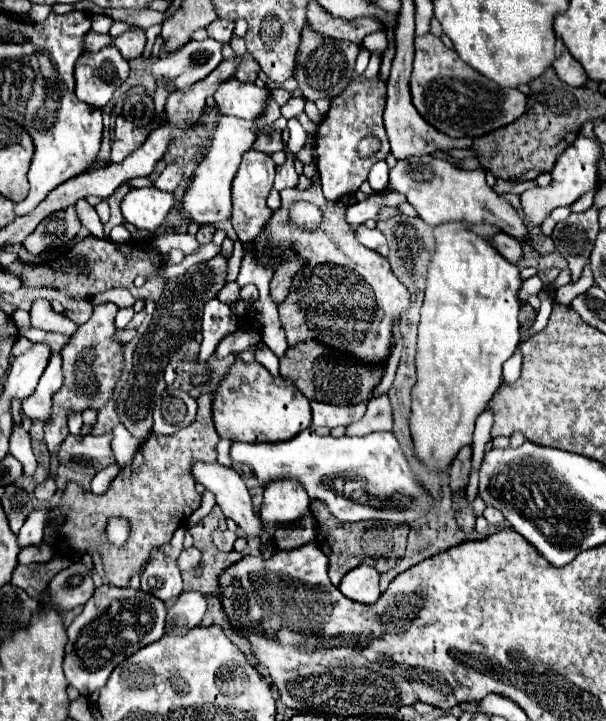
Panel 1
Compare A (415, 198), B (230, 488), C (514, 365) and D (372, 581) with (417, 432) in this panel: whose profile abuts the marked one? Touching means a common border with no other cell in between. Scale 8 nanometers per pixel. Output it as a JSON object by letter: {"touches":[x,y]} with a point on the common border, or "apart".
{"A":{"touches":[453,221]},"B":"apart","C":{"touches":[504,362]},"D":"apart"}

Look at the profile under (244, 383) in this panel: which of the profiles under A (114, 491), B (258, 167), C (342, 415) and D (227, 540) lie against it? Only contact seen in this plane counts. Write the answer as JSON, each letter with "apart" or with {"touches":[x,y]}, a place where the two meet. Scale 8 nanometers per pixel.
{"A":{"touches":[212,416]},"B":"apart","C":{"touches":[311,413]},"D":"apart"}

